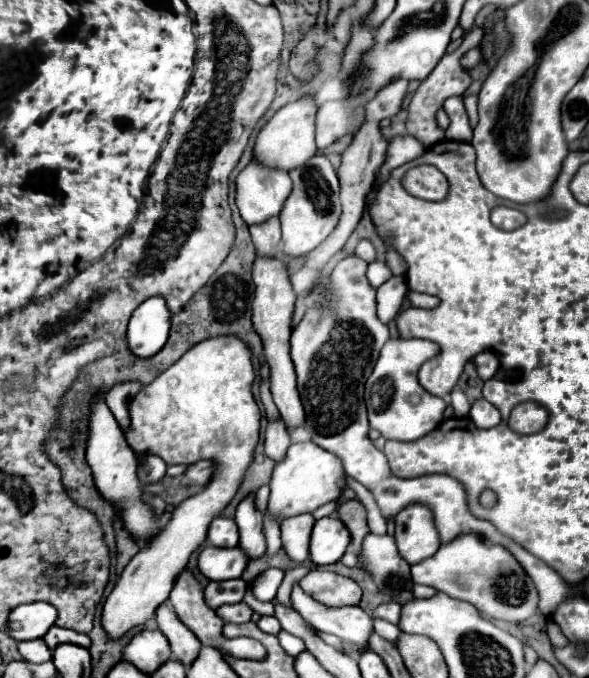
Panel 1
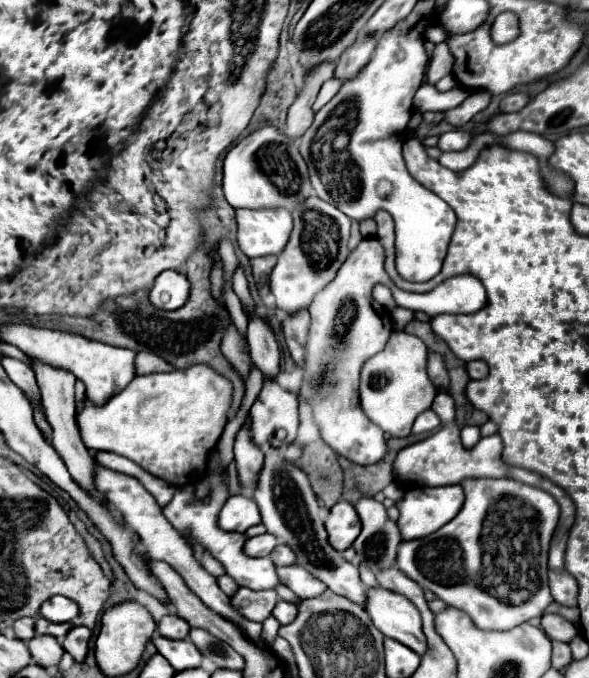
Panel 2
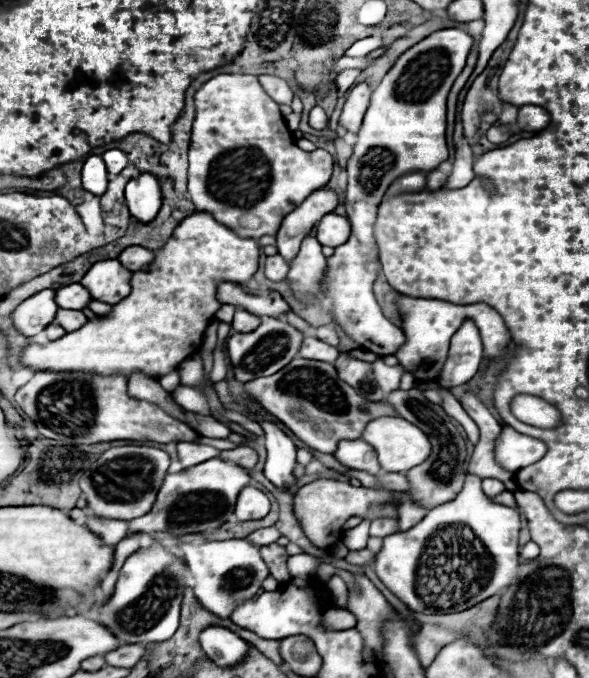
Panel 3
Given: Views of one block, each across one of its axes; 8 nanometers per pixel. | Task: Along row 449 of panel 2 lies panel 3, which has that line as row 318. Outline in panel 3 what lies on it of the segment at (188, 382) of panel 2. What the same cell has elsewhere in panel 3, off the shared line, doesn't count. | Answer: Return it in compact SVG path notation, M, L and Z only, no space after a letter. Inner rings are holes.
M194 212L174 228L160 250L162 254L146 270L132 272L130 296L114 304L108 316L88 318L82 328L46 344L28 342L20 356L22 366L34 372L88 372L100 376L118 372L126 378L134 372L150 378L174 372L180 362L198 350L204 330L218 312L218 284L248 284L258 270L260 248L256 240L240 238L208 212Z

